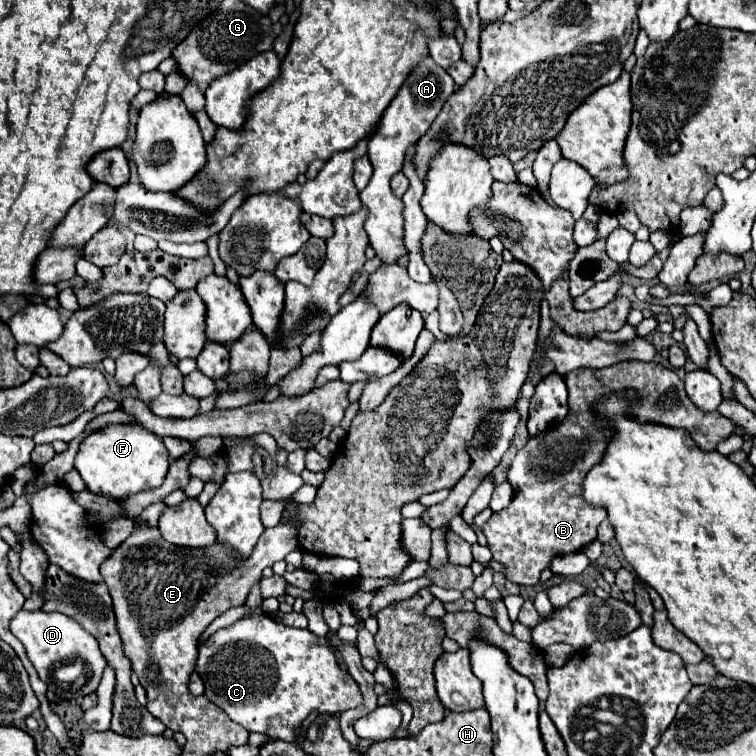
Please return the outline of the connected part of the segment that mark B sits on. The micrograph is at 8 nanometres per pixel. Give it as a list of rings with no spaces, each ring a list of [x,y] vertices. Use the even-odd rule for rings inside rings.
[[[620,362],[608,368],[576,368],[564,376],[568,386],[568,414],[562,422],[546,432],[530,436],[526,446],[518,450],[506,480],[514,490],[508,508],[494,512],[482,526],[494,560],[506,566],[504,574],[514,584],[532,586],[540,580],[542,570],[550,568],[554,556],[578,552],[596,540],[598,524],[608,516],[604,508],[596,508],[584,500],[582,484],[592,466],[600,464],[612,434],[612,424],[598,420],[594,408],[602,396],[618,390],[634,390],[638,402],[632,404],[632,418],[640,424],[664,424],[686,430],[694,444],[702,450],[714,450],[718,442],[734,432],[732,420],[720,412],[700,412],[686,396],[684,382],[674,370],[658,362]]]

